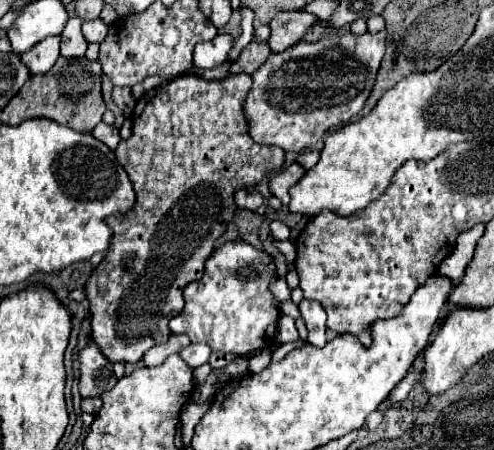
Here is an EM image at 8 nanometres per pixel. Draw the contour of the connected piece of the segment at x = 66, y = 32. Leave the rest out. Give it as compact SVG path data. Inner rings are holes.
M73 17L67 21L61 33L61 55L63 57L83 57L87 51L85 37L81 35L81 19Z

